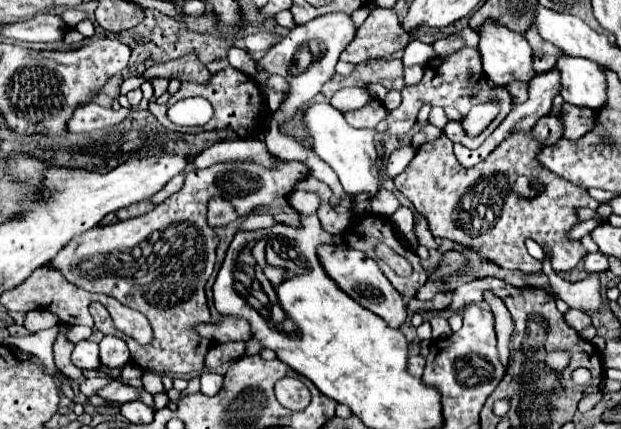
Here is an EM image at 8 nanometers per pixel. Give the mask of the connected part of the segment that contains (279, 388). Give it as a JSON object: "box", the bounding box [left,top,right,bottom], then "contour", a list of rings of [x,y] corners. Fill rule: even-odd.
{"box":[276,377,310,411],"contour":[[[282,377],[276,383],[276,397],[292,411],[302,411],[310,403],[310,391],[298,377]]]}

